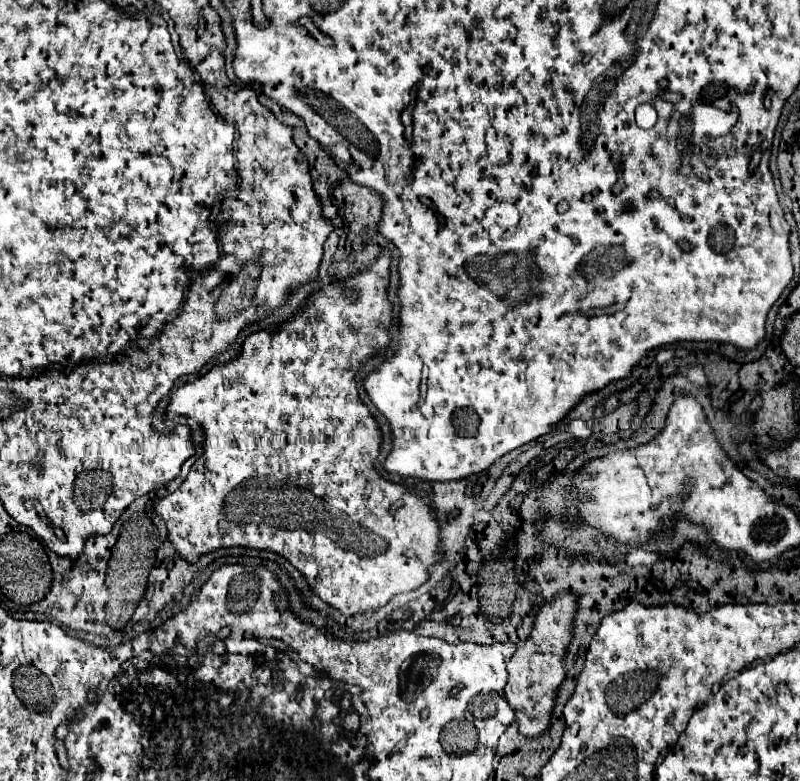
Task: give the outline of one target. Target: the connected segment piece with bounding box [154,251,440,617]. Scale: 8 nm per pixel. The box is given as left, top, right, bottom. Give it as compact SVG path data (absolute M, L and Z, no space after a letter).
M384 251L368 271L364 271L356 277L350 277L342 285L330 285L322 291L316 291L308 299L304 313L296 315L290 323L284 323L272 331L252 333L244 341L242 353L238 359L234 359L226 365L214 367L204 377L176 389L166 415L182 415L200 421L206 429L206 443L204 443L206 449L204 449L204 455L196 459L196 463L192 465L192 469L190 469L188 477L182 481L182 485L174 493L156 501L154 507L166 519L168 537L170 537L172 545L190 563L196 563L200 555L204 555L212 549L218 549L218 547L252 547L252 549L268 549L268 551L280 553L296 569L300 569L304 573L306 581L314 587L316 595L320 595L334 609L340 609L346 617L356 615L356 613L364 613L364 611L374 611L374 609L386 605L396 593L416 589L426 581L428 569L436 561L436 551L438 551L438 543L440 543L438 523L434 521L434 515L430 513L430 507L424 501L420 501L416 495L412 495L404 487L384 481L374 471L374 461L378 457L382 437L380 437L378 423L372 419L368 407L362 405L362 401L358 397L358 387L354 381L354 375L356 375L360 363L366 361L368 357L372 357L376 351L378 353L384 351L390 341L388 327L392 321L392 305L386 299L386 287L390 281L388 267L390 267L390 253Z

